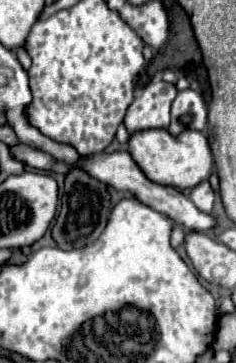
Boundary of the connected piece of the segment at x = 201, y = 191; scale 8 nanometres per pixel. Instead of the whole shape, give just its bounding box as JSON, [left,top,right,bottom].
[189,179,215,213]

